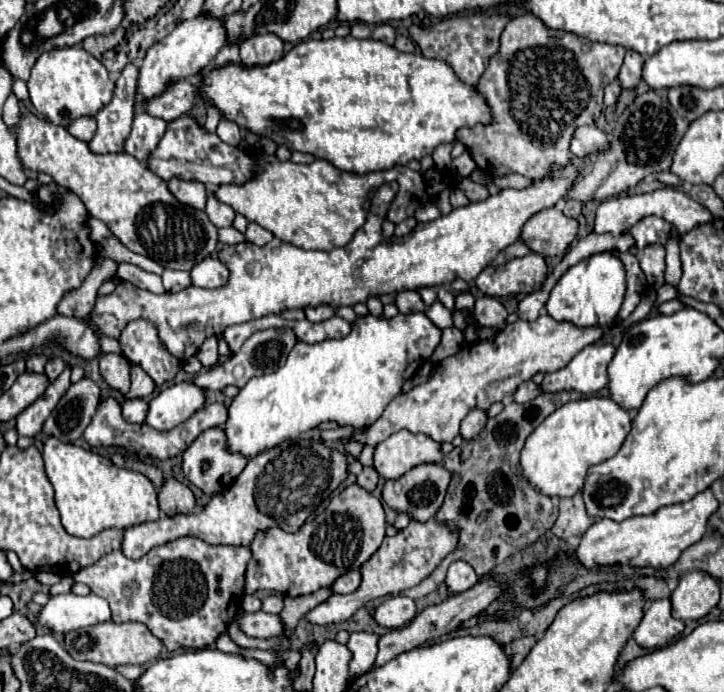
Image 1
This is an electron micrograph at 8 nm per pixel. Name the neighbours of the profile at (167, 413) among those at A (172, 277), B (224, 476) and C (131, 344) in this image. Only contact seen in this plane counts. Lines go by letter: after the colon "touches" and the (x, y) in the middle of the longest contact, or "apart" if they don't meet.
A: apart
B: apart
C: touches (166, 384)

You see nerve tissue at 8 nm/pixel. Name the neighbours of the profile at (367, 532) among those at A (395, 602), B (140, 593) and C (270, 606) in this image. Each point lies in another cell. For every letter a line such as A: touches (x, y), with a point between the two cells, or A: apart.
A: apart
B: touches (246, 569)
C: touches (278, 593)

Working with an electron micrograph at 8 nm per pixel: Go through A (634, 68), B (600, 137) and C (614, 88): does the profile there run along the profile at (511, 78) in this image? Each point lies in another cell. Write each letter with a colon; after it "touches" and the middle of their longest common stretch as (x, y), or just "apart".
A: touches (622, 63)
B: touches (573, 133)
C: touches (606, 84)

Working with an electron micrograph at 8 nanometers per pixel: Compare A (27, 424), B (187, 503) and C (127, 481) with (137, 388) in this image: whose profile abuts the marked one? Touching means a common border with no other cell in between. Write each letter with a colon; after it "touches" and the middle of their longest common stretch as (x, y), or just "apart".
A: apart
B: apart
C: apart

